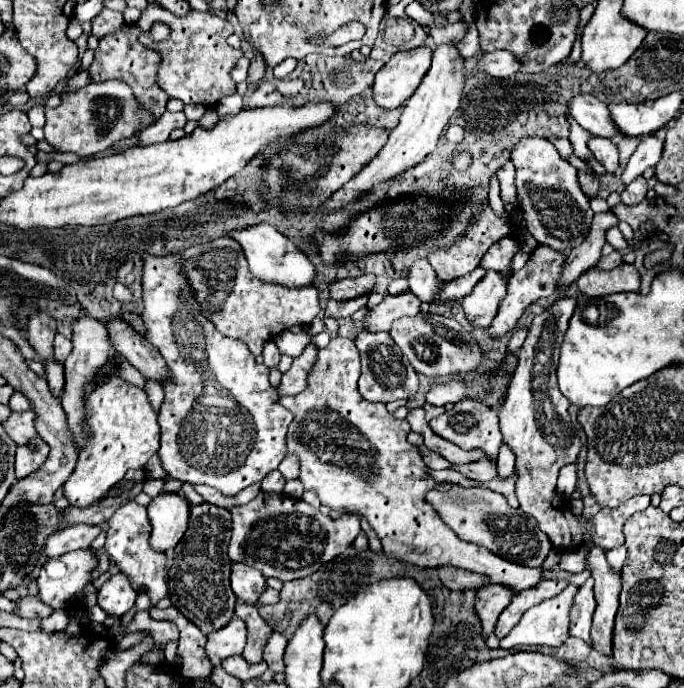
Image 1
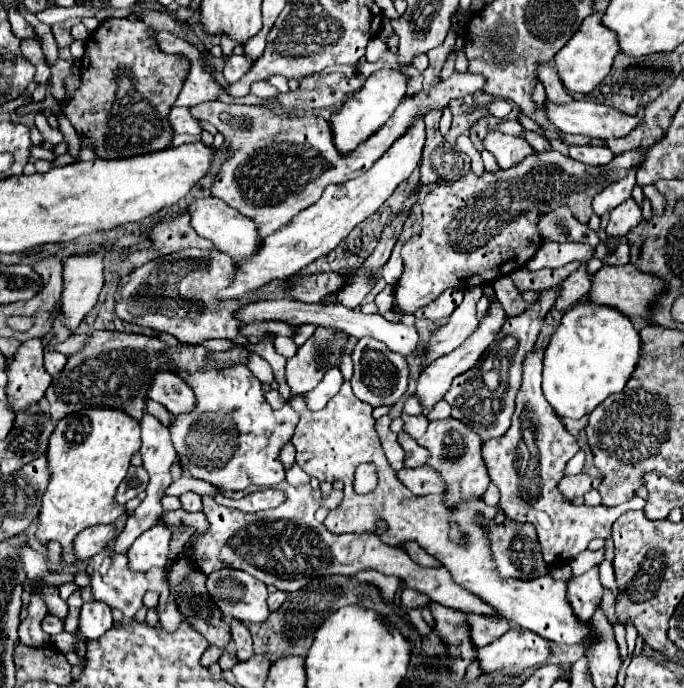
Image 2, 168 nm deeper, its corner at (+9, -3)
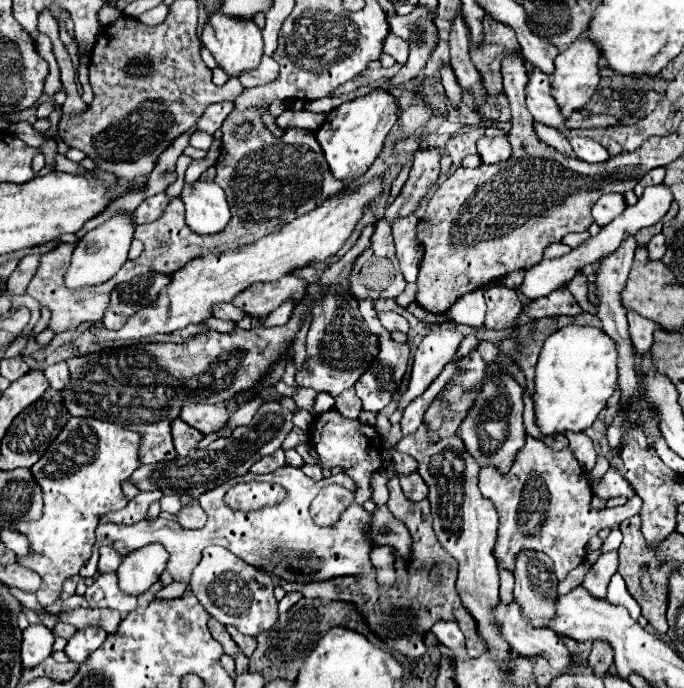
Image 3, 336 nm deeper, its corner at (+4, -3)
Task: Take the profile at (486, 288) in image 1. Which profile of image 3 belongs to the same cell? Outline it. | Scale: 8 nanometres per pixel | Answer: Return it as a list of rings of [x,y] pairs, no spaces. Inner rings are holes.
[[[433,330],[431,334],[427,334],[423,338],[423,342],[419,344],[419,348],[415,352],[411,380],[399,400],[399,410],[407,408],[411,400],[421,396],[429,388],[431,380],[435,380],[441,374],[443,366],[457,352],[461,340],[463,340],[463,336],[457,332],[451,332],[451,330],[441,330],[441,332]]]

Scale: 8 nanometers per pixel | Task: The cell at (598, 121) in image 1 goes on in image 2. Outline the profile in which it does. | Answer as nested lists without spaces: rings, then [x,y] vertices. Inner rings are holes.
[[[540,66],[540,68],[538,68],[538,78],[540,78],[540,82],[544,84],[546,96],[548,96],[550,102],[564,106],[564,104],[568,104],[568,102],[574,100],[574,98],[566,92],[566,88],[562,86],[562,82],[560,82],[560,78],[558,78],[558,74],[554,72],[552,66]]]

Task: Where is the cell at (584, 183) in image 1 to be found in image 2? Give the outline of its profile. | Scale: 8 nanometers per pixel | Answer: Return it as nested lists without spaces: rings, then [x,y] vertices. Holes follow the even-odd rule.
[[[640,148],[614,156],[606,166],[586,166],[550,150],[536,152],[516,168],[500,170],[498,174],[484,172],[482,176],[474,176],[468,172],[454,184],[432,188],[422,202],[422,234],[402,246],[404,274],[394,286],[392,310],[414,314],[446,288],[466,290],[522,268],[542,244],[536,222],[540,214],[546,214],[550,202],[570,204],[574,216],[588,222],[592,216],[592,198],[606,184],[624,176],[634,166],[634,160],[638,160],[638,166],[644,162]]]

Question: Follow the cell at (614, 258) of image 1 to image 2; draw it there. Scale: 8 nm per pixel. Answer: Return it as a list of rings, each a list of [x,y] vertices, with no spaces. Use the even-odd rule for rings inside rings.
[[[580,264],[580,268],[570,274],[564,282],[562,282],[562,294],[556,300],[556,310],[568,310],[574,302],[578,302],[586,292],[590,290],[590,274],[588,274],[588,266]]]

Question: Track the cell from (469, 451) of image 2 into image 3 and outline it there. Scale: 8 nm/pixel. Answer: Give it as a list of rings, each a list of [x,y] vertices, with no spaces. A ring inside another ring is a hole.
[[[419,426],[419,432],[415,436],[407,436],[403,440],[399,440],[395,444],[397,452],[409,454],[417,460],[417,472],[423,476],[425,484],[429,486],[429,502],[431,502],[431,514],[433,514],[433,530],[441,542],[441,546],[459,560],[459,578],[457,578],[457,592],[459,598],[463,602],[463,606],[471,612],[473,620],[477,622],[477,632],[483,638],[487,650],[491,652],[491,656],[495,656],[497,666],[505,672],[507,670],[507,662],[509,662],[509,654],[511,654],[511,646],[509,642],[501,636],[499,628],[499,620],[495,616],[495,608],[499,604],[499,572],[497,572],[497,564],[493,558],[493,544],[495,544],[495,532],[499,526],[499,518],[495,508],[491,508],[489,500],[483,500],[479,488],[477,488],[477,474],[479,474],[479,464],[475,464],[475,460],[471,460],[471,456],[467,456],[467,450],[463,448],[463,440],[459,436],[453,436],[451,440],[439,440],[439,444],[427,444],[427,428]]]

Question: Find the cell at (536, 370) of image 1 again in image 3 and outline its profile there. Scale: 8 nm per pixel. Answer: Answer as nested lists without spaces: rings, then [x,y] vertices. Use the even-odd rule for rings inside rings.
[[[527,436],[523,452],[519,452],[507,476],[499,476],[495,468],[481,468],[479,490],[487,500],[491,500],[499,514],[497,542],[493,548],[497,564],[513,574],[515,558],[523,550],[547,552],[553,560],[559,582],[563,582],[563,578],[585,560],[585,546],[591,536],[639,514],[641,508],[639,496],[633,496],[622,506],[597,512],[591,506],[589,480],[573,452],[569,448],[555,452],[531,436]]]

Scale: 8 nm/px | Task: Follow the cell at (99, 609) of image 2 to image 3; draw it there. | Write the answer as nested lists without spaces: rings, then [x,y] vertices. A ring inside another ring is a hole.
[[[87,626],[87,628],[75,632],[75,636],[67,642],[67,646],[65,646],[63,652],[67,654],[67,658],[69,658],[71,662],[83,664],[85,658],[87,658],[93,650],[97,650],[97,648],[103,644],[105,638],[107,638],[107,634],[105,634],[101,628]]]

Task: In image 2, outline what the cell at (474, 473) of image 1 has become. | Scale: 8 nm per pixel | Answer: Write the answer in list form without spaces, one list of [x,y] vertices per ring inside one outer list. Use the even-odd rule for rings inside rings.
[[[418,466],[418,468],[402,468],[398,472],[398,478],[402,480],[402,484],[406,484],[406,488],[410,488],[410,492],[414,492],[416,496],[424,496],[424,494],[444,494],[446,492],[446,484],[440,476],[440,472],[436,472],[430,466]]]

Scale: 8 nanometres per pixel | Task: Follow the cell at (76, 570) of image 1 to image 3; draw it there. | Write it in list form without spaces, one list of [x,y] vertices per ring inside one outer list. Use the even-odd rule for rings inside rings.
[[[43,624],[29,626],[23,632],[23,642],[21,642],[21,664],[23,670],[39,666],[47,656],[51,656],[51,646],[53,646],[53,632],[47,630]]]

